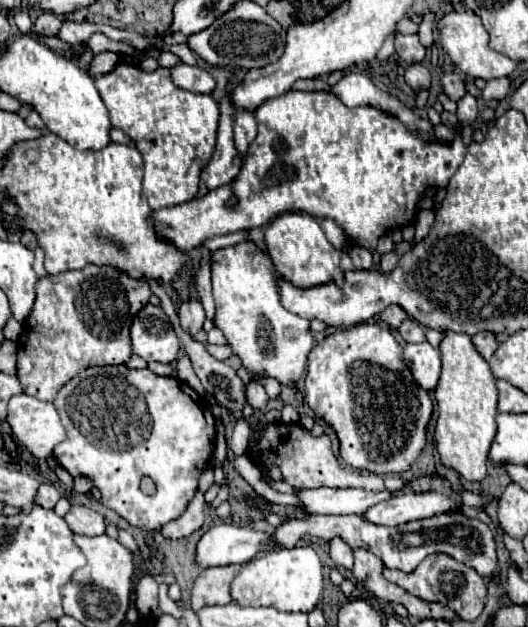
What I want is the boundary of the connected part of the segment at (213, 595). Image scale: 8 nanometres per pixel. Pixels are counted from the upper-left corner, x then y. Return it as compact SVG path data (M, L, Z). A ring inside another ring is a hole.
M243 564L205 568L193 584L193 596L191 596L193 610L199 610L201 606L211 606L211 604L231 604L233 598L229 594L229 586L241 568Z

